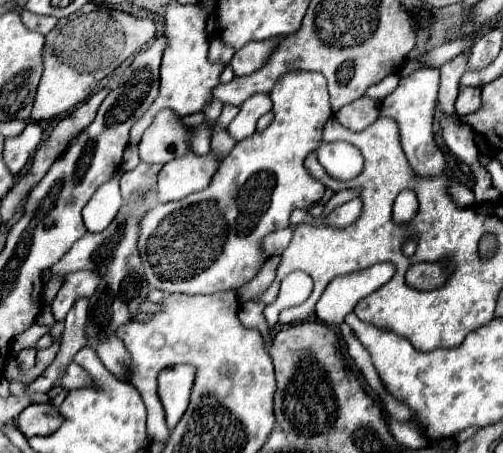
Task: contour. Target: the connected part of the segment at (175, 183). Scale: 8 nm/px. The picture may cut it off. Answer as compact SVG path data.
M212 151L204 157L196 153L188 153L184 157L166 163L158 175L156 201L158 203L178 201L184 199L186 195L206 189L218 165L220 161L214 157Z

